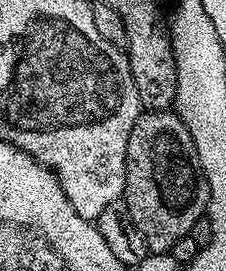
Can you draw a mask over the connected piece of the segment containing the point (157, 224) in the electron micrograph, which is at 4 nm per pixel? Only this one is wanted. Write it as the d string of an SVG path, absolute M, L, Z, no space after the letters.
M144 110L134 122L134 130L130 130L130 142L126 146L126 186L122 199L130 210L130 218L134 218L134 226L138 226L138 234L142 234L152 254L171 253L174 242L189 235L194 222L205 219L210 208L208 179L204 177L194 138L190 138L190 130L186 130L182 118L175 111Z

